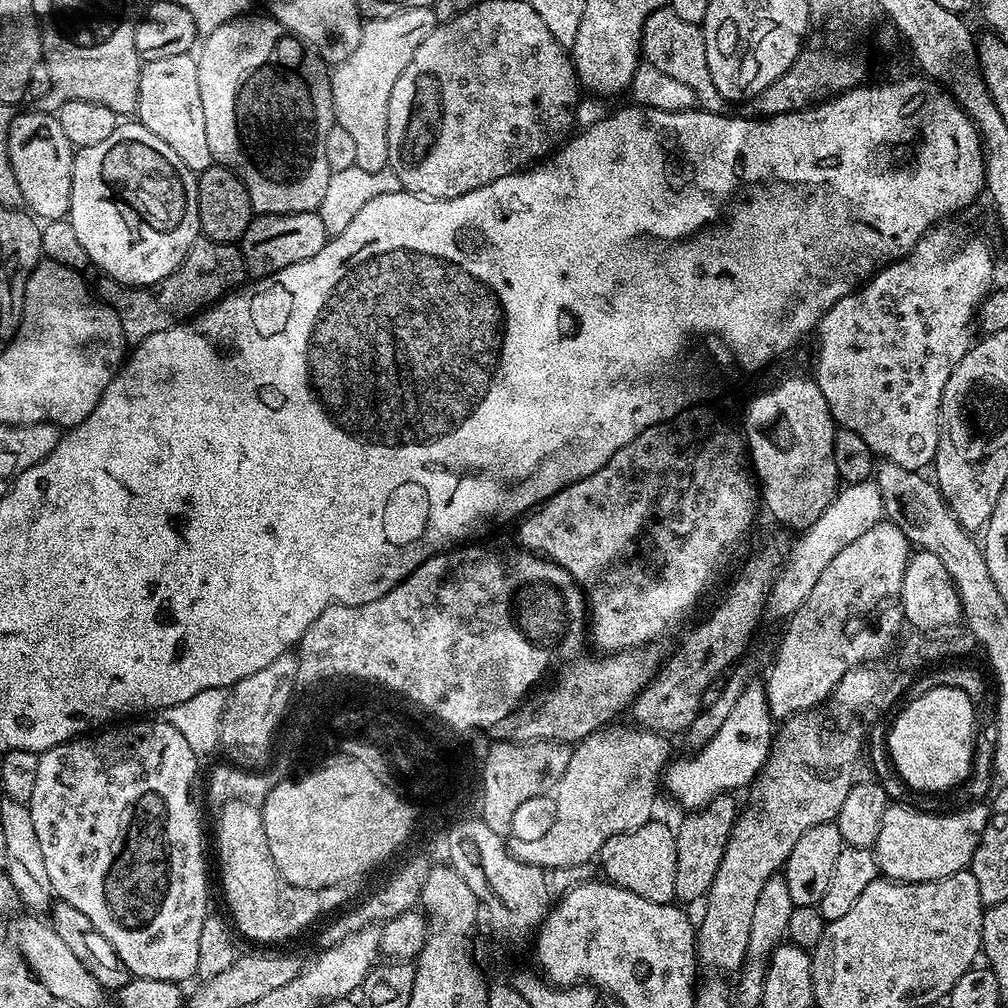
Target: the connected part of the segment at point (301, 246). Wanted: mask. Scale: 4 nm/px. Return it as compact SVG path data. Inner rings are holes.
M319 211L315 212L291 212L290 214L278 214L277 216L257 215L248 223L248 229L238 241L240 252L244 255L244 266L253 277L269 276L286 266L294 266L294 262L306 262L306 258L314 258L322 246L326 246L329 239L326 226L322 224Z

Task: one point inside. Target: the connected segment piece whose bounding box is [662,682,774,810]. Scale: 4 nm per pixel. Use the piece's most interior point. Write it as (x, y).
(732, 759)

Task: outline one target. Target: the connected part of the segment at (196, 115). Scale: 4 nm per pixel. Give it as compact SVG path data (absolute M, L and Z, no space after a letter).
M174 54L174 58L154 58L140 69L138 102L135 115L139 123L158 134L191 172L202 173L213 167L210 142L206 142L206 118L202 114L202 94L198 94L198 66L192 54Z

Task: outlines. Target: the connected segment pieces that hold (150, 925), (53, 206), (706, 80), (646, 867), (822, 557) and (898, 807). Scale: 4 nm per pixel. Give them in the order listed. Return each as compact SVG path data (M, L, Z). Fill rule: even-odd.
M144 718L139 722L124 722L119 726L108 726L103 730L93 731L91 734L81 734L74 740L68 740L65 744L47 748L44 752L39 753L39 757L38 778L34 782L34 794L30 794L27 805L30 810L30 822L34 822L34 834L38 834L38 842L42 845L42 858L46 862L46 878L50 878L53 893L63 903L74 906L77 910L82 910L82 914L86 914L86 918L90 918L90 922L94 922L98 934L102 934L102 938L106 938L106 942L110 942L110 946L114 946L118 958L122 958L122 962L126 962L128 971L133 977L177 982L185 982L184 980L190 979L191 976L195 977L197 975L198 941L202 935L202 922L206 922L206 918L210 915L210 908L208 908L208 868L204 865L204 832L200 829L200 812L196 809L195 802L192 801L192 783L196 780L198 758L194 754L194 750L190 750L186 738L182 738L182 734L178 734L178 730L174 730L174 726L167 724L163 718Z
M17 111L13 115L8 131L8 161L18 181L18 190L22 190L23 207L44 222L63 220L70 210L74 149L58 118L51 111L39 111Z
M672 7L659 8L646 18L642 26L642 42L640 50L643 59L650 66L658 66L667 76L683 82L694 90L699 107L706 112L724 112L726 101L722 94L714 86L710 78L710 66L706 66L706 42L704 41L704 30L701 25L685 22L674 14Z
M659 818L648 820L638 830L615 834L607 838L602 846L598 863L605 872L607 883L616 884L622 890L630 890L630 894L638 894L638 898L646 898L646 902L670 904L676 900L674 878L678 878L678 850L676 849L676 833L667 828Z
M867 480L862 483L845 485L836 493L835 499L830 506L823 511L822 515L815 522L805 529L801 536L792 546L785 564L777 571L775 582L768 592L768 597L764 603L763 619L787 621L788 617L806 602L810 590L814 590L814 585L818 578L822 576L822 571L834 560L834 555L839 550L845 549L850 542L860 538L883 521L885 517L883 500L876 486L875 481Z
M984 802L970 803L961 807L961 812L952 812L949 816L935 816L932 812L919 812L916 808L907 808L907 803L889 803L886 814L882 814L882 826L874 845L876 864L880 867L880 876L889 880L901 880L904 884L917 884L927 880L941 880L955 872L965 871L974 858L974 850L980 845L982 834L990 811Z

